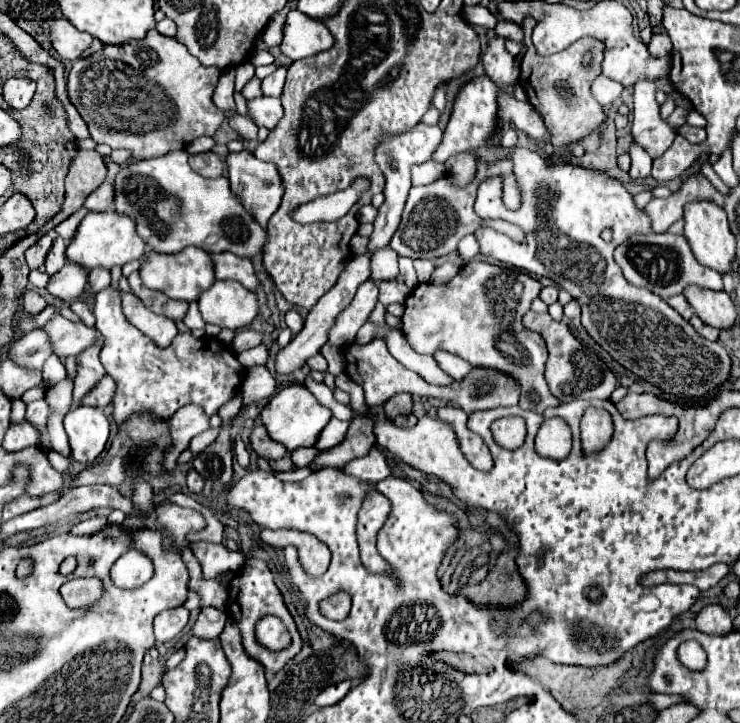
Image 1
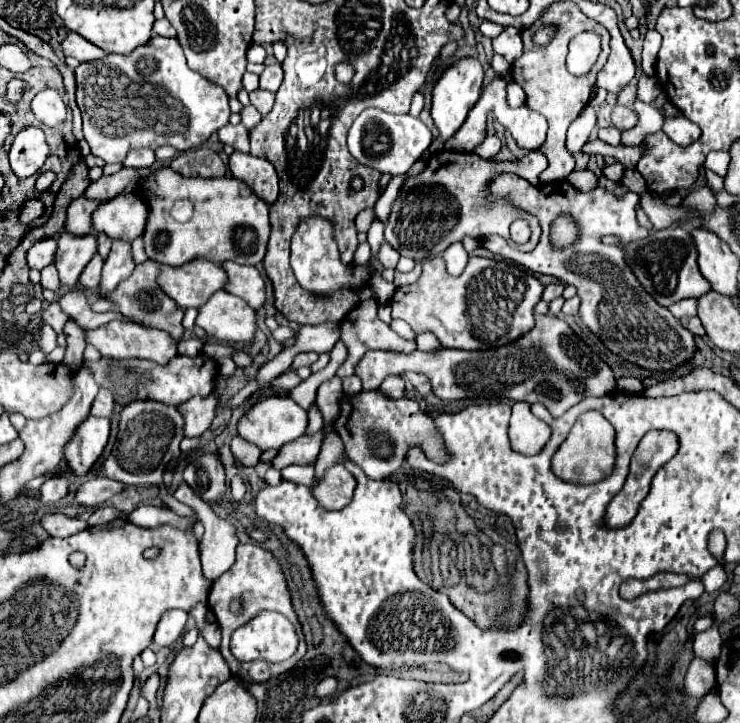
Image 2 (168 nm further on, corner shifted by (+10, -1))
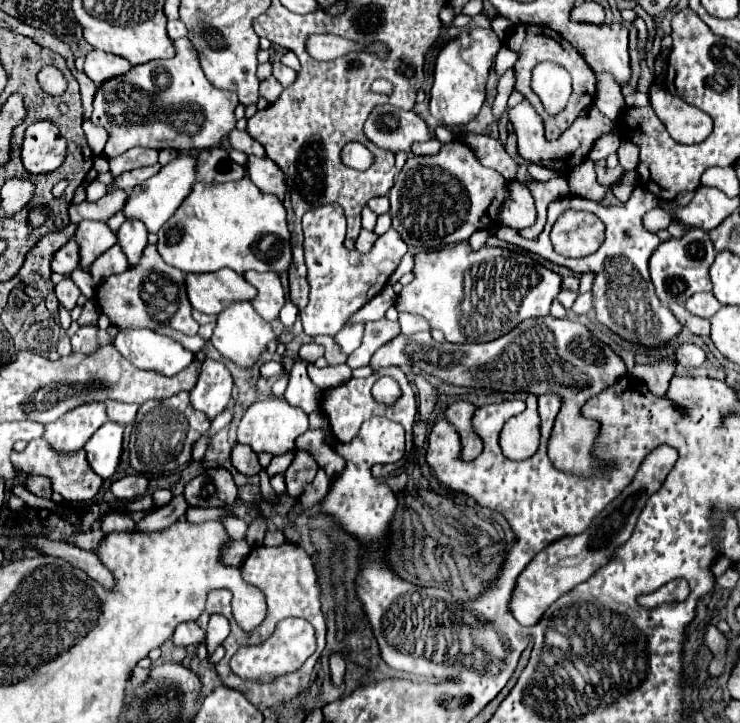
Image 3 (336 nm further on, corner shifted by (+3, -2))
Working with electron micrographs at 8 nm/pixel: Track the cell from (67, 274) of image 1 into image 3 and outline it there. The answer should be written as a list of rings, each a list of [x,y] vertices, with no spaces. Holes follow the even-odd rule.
[[[79,222],[75,232],[75,242],[79,244],[79,268],[87,270],[105,250],[109,250],[117,238],[105,222]]]

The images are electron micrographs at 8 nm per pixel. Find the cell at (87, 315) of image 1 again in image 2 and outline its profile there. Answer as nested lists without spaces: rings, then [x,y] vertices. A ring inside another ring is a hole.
[[[72,289],[64,294],[58,303],[64,307],[64,312],[73,319],[81,328],[85,330],[93,330],[110,321],[116,319],[122,321],[134,321],[132,317],[123,316],[118,311],[109,311],[105,313],[94,312],[83,292],[78,289]],[[68,303],[68,305],[66,305]],[[72,303],[72,305],[70,305]]]

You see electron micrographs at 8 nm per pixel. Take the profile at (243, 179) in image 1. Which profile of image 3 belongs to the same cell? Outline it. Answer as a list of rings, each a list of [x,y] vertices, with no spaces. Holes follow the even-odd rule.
[[[247,156],[247,174],[249,178],[267,194],[275,194],[279,200],[285,196],[285,176],[281,168],[271,158]]]

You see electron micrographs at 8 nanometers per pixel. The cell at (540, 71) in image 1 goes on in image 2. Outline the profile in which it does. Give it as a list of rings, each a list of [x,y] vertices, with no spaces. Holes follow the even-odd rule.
[[[569,1],[552,4],[542,19],[546,23],[550,23],[550,25],[556,25],[556,33],[554,33],[552,41],[548,45],[544,45],[544,47],[538,47],[534,43],[534,33],[536,33],[536,29],[540,25],[528,27],[522,33],[524,53],[522,53],[520,59],[514,61],[514,65],[512,65],[512,77],[526,91],[526,105],[530,109],[542,113],[548,119],[548,139],[546,139],[546,143],[540,149],[548,157],[548,169],[540,175],[540,179],[542,179],[542,183],[552,183],[552,181],[562,181],[564,177],[568,177],[574,171],[574,157],[566,149],[566,129],[582,113],[582,109],[590,101],[592,85],[595,85],[597,74],[603,69],[610,53],[610,34],[599,23],[592,21],[588,17],[584,17],[578,11],[578,7]],[[592,29],[596,29],[596,32],[603,37],[603,53],[600,54],[588,75],[574,77],[566,69],[568,43],[570,43],[570,39],[574,35],[578,35],[582,31],[592,31]]]

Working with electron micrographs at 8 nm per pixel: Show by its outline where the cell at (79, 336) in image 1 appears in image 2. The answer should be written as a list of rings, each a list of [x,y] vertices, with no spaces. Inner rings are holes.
[[[122,321],[106,323],[94,331],[88,331],[86,341],[90,345],[94,345],[102,355],[110,355],[114,359],[148,359],[158,365],[166,365],[172,357],[178,355],[176,341],[168,333],[164,333],[160,329],[142,327],[136,323],[122,323]]]

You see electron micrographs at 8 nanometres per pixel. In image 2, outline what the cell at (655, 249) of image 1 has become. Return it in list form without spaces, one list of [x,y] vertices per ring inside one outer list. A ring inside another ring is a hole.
[[[672,225],[672,229],[650,231],[646,239],[628,243],[624,251],[628,265],[632,267],[642,287],[664,307],[670,307],[672,303],[686,297],[702,297],[710,291],[708,281],[704,281],[696,265],[696,245],[692,241],[692,235],[680,225]]]

